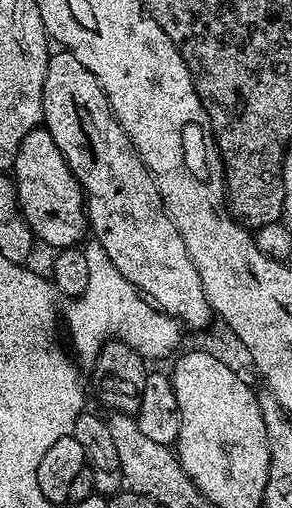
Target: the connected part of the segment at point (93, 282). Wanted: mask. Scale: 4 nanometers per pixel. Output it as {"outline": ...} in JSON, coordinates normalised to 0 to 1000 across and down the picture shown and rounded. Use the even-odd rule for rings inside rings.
{"outline":[[[298,474],[288,494],[301,512],[301,563],[236,596],[240,673],[253,679],[257,693],[295,709],[315,709],[342,693],[349,679],[401,669],[449,681],[490,707],[579,707],[613,687],[610,671],[623,665],[627,644],[610,628],[555,616],[449,555],[425,551],[397,520],[370,512],[370,496],[356,496],[339,476]]]}

